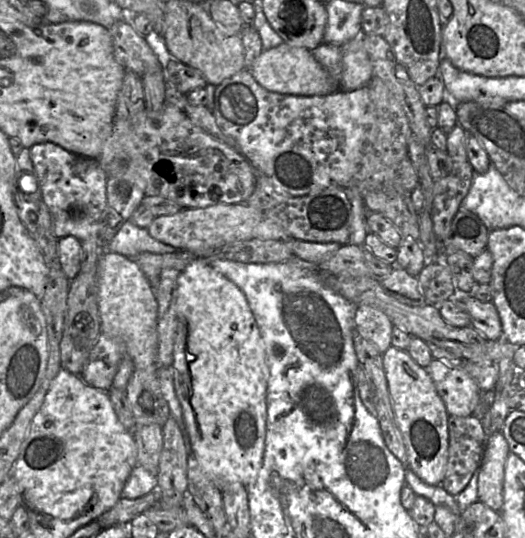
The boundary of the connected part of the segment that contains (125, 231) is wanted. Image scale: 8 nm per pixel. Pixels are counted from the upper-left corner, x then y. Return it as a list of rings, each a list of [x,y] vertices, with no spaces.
[[[128,220],[107,245],[106,251],[133,259],[143,252],[165,254],[177,252],[179,249],[154,239],[148,229],[138,227]]]

